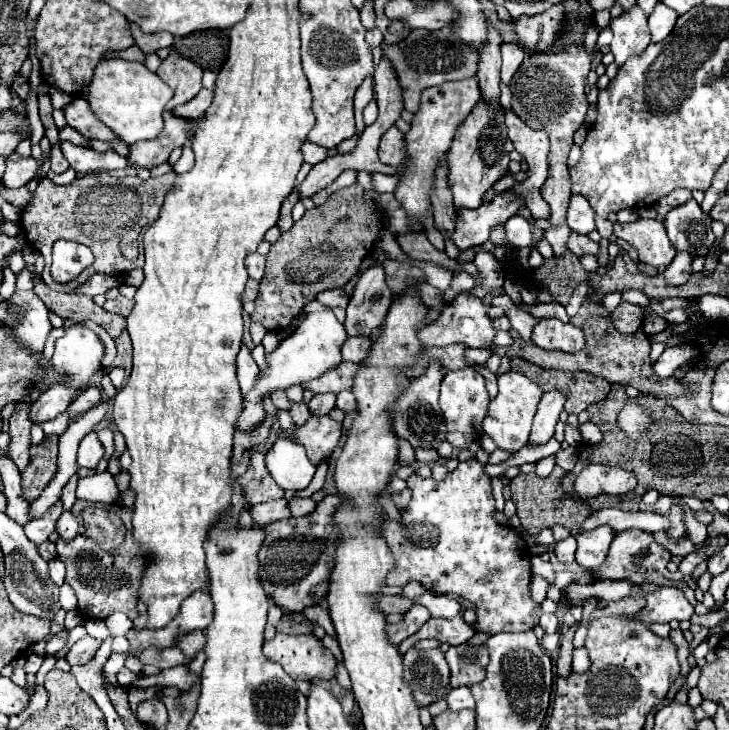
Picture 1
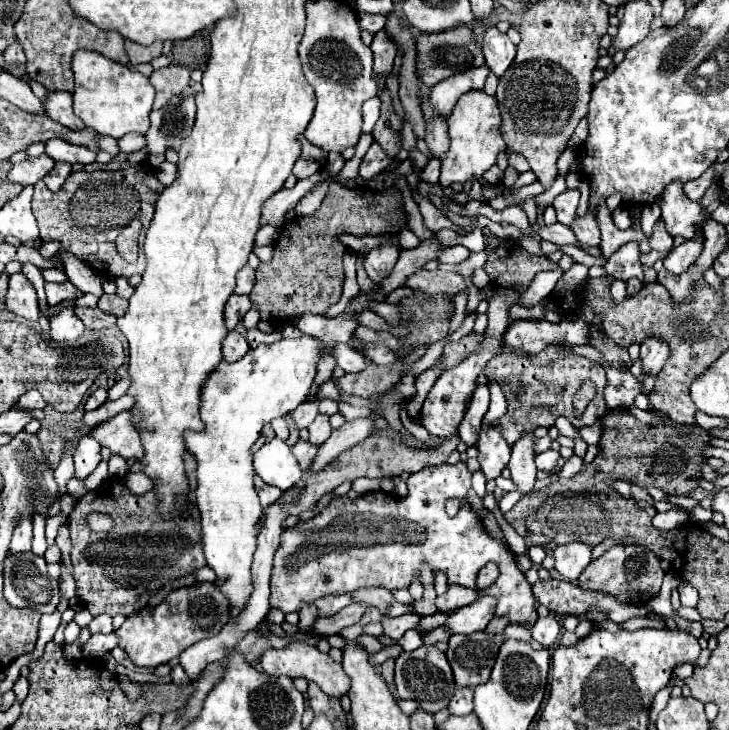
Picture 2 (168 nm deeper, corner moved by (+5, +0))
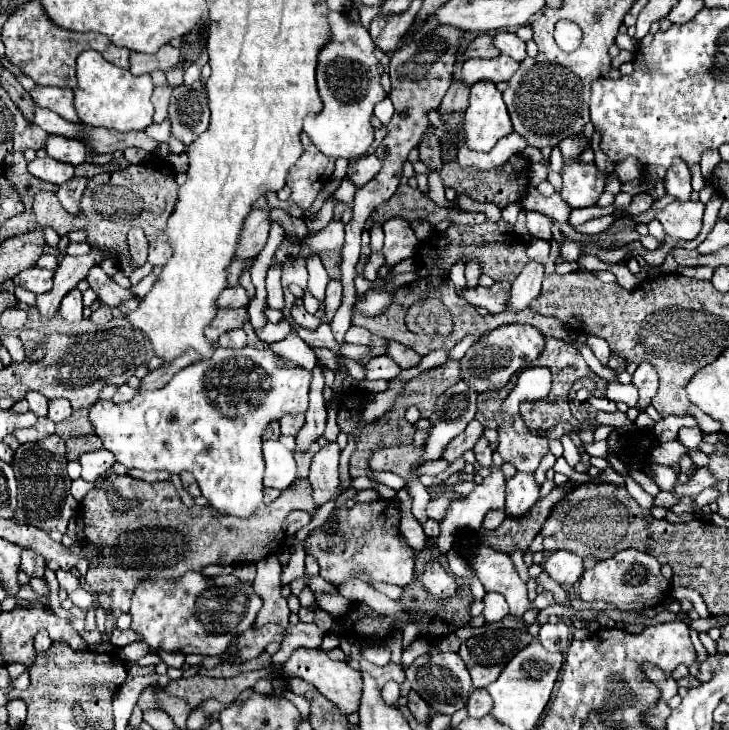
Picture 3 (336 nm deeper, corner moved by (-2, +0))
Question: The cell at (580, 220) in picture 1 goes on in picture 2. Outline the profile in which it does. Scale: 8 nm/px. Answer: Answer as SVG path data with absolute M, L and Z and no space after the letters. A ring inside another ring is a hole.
M567 188L553 200L553 208L557 212L557 220L561 224L571 224L573 218L577 216L577 204L579 204L579 190Z

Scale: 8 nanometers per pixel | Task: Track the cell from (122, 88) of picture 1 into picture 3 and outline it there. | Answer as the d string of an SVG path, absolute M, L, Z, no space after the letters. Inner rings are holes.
M86 50L78 56L76 78L78 78L78 88L74 90L74 106L82 124L102 126L118 132L146 130L152 124L154 106L150 96L154 84L150 74L134 76L130 74L130 70L122 70L110 64L98 52Z

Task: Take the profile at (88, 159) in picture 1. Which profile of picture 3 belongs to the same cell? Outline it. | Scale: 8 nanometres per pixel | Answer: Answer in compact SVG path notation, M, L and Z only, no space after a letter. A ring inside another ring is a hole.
M50 136L46 140L46 152L50 158L72 166L86 162L86 148L82 148L82 142L70 140L64 136Z

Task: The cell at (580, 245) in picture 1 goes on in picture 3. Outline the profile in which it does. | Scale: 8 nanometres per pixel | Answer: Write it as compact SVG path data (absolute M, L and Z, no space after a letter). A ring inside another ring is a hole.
M526 212L528 216L528 232L536 238L542 238L542 240L550 240L552 238L552 226L554 226L554 220L540 214L540 212Z

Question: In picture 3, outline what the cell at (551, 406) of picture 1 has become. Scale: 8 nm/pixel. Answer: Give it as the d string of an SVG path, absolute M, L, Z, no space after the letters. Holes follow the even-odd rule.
M518 472L506 484L506 514L522 516L540 496L540 486L532 472Z

